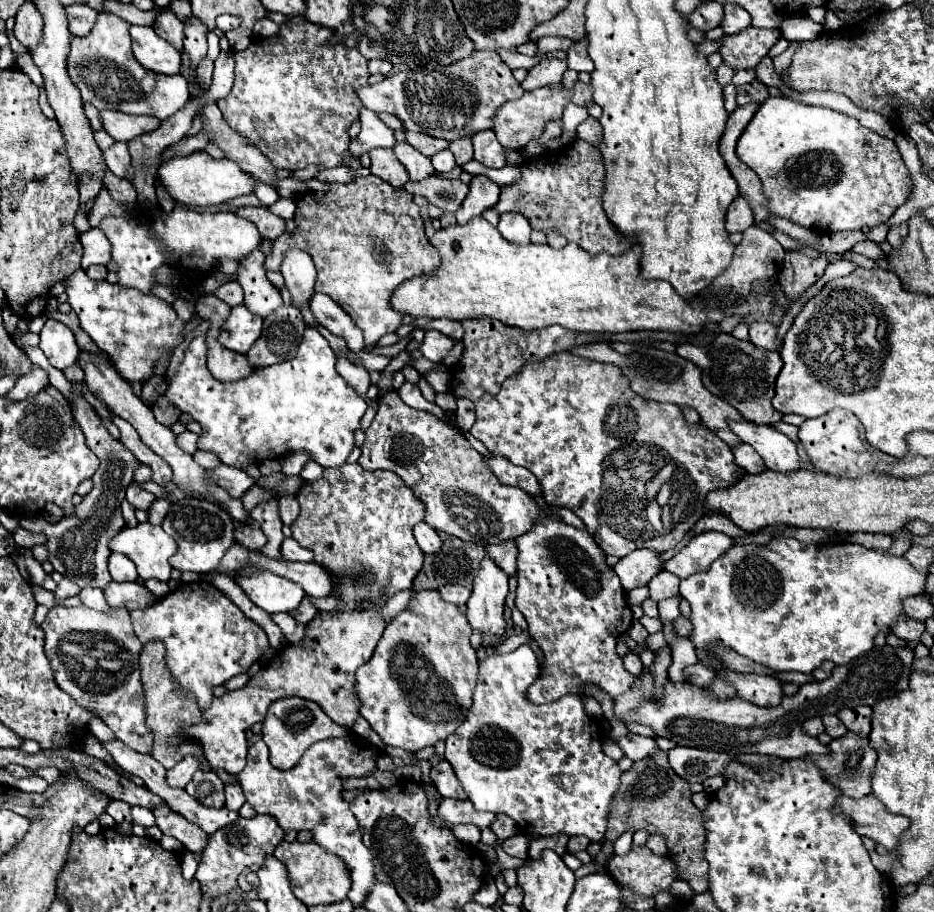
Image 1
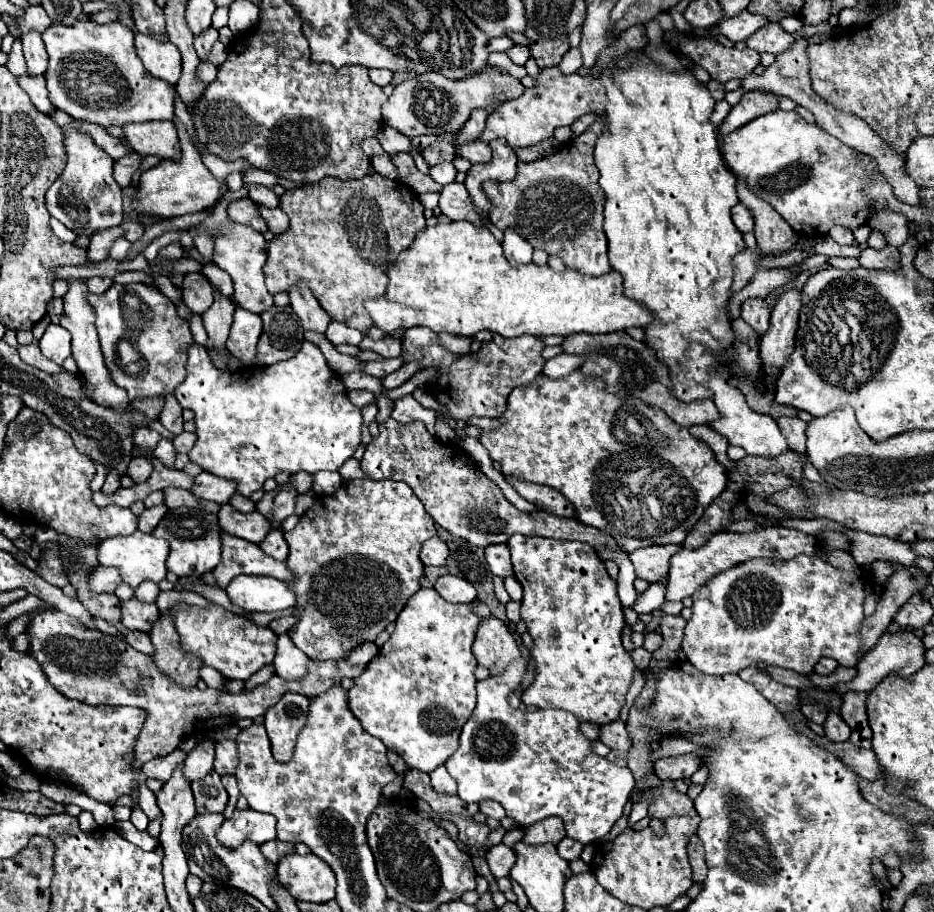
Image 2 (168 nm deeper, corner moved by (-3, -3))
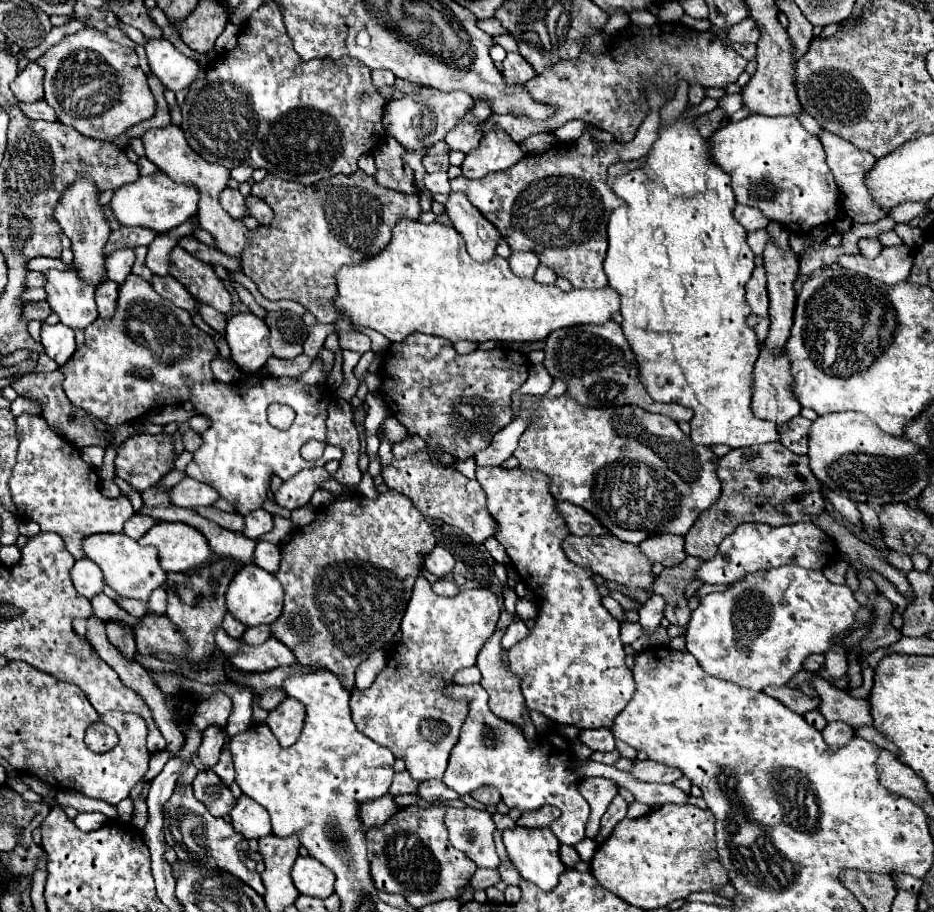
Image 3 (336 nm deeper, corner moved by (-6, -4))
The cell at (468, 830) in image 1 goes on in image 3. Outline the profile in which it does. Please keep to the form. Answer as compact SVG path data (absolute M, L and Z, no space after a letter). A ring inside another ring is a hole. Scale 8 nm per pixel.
M472 807L450 809L446 813L446 827L450 843L478 867L496 869L500 865L492 839L496 825L488 811L478 811Z

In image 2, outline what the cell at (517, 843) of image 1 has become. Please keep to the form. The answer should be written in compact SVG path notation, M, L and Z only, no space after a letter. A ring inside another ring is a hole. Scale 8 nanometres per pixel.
M497 844L493 848L489 848L487 852L487 864L491 868L491 874L495 878L501 878L501 876L509 876L511 868L515 866L517 862L517 856L515 856L515 850L511 846L505 846L505 844Z

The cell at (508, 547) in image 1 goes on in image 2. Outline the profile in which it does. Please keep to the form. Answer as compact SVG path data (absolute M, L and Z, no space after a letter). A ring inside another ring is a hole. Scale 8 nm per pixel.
M495 544L495 546L487 546L485 548L485 556L487 556L487 564L491 568L491 572L499 578L509 578L513 576L513 568L511 568L511 552L507 544Z

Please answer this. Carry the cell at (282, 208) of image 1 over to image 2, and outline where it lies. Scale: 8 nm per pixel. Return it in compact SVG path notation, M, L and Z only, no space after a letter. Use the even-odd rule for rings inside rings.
M261 206L259 210L261 210L261 216L265 218L265 222L269 224L271 232L281 234L281 232L285 232L289 228L289 216L281 208L265 208L265 206Z

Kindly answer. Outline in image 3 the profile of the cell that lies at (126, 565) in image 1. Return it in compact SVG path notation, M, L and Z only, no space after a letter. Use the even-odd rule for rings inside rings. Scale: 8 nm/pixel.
M80 559L74 563L74 567L70 569L72 575L72 583L76 587L76 591L80 595L84 595L86 599L92 599L94 595L98 595L104 587L104 579L100 575L100 567L96 567L92 561L88 559Z

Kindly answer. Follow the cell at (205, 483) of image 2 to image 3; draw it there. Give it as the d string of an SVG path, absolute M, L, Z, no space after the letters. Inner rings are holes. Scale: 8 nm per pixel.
M184 477L178 485L174 485L170 489L170 503L176 507L186 507L186 509L194 509L194 507L206 507L212 505L218 499L216 491L212 491L212 487L194 481L190 477Z

